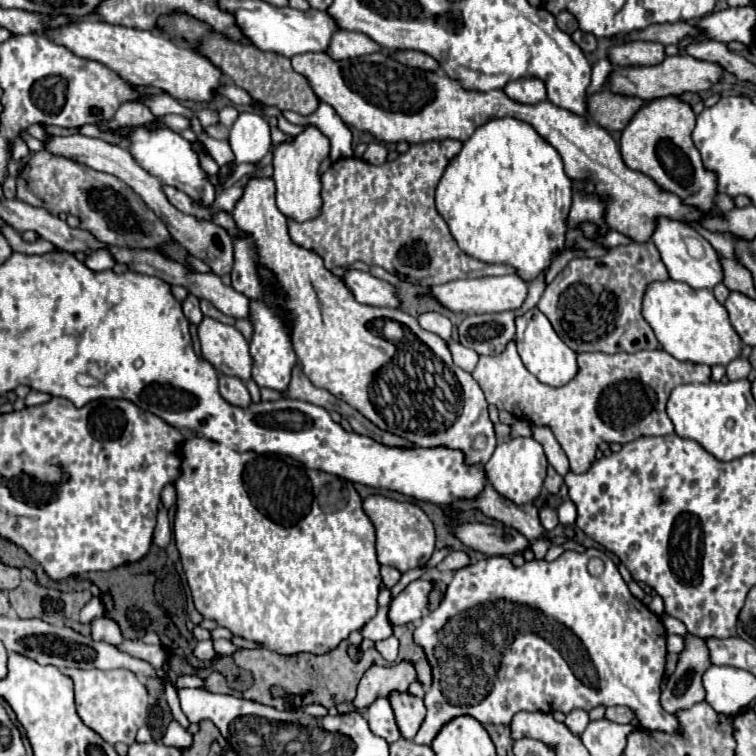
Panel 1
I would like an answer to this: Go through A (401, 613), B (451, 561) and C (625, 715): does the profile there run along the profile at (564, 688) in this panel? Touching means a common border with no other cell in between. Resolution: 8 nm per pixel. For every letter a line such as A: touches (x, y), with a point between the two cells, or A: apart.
A: touches (421, 617)
B: touches (461, 567)
C: touches (626, 707)

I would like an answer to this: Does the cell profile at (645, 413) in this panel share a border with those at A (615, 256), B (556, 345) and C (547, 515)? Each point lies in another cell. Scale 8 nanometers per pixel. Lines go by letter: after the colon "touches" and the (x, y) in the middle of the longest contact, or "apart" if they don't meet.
A: touches (619, 351)
B: touches (536, 377)
C: apart

